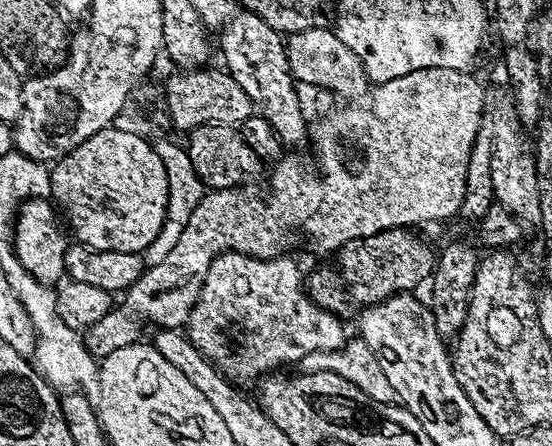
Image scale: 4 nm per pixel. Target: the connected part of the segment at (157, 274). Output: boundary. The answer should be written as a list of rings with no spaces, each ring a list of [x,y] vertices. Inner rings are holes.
[[[212,189],[203,192],[200,203],[188,215],[188,223],[184,223],[184,232],[180,234],[180,239],[172,251],[160,263],[143,268],[140,279],[132,288],[126,290],[120,303],[115,304],[114,308],[104,315],[104,319],[92,323],[84,331],[86,350],[96,359],[101,359],[112,355],[112,351],[120,351],[120,347],[128,347],[139,340],[142,333],[142,325],[154,325],[158,329],[182,329],[190,320],[190,312],[194,309],[194,304],[198,302],[198,296],[202,291],[202,284],[208,275],[208,267],[221,253],[243,253],[249,257],[259,257],[268,259],[269,257],[279,256],[284,239],[284,229],[269,229],[265,223],[254,221],[245,227],[238,222],[238,203],[231,204],[226,202],[228,196],[225,189]]]

